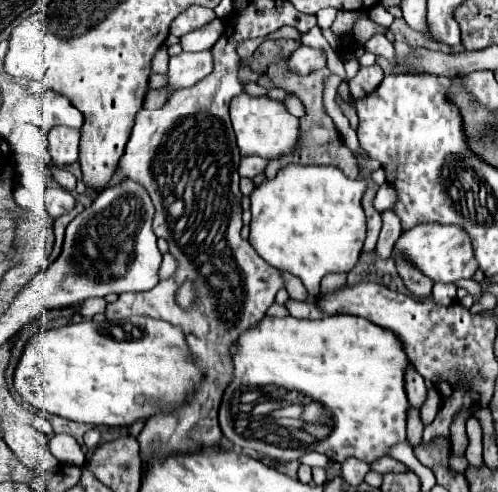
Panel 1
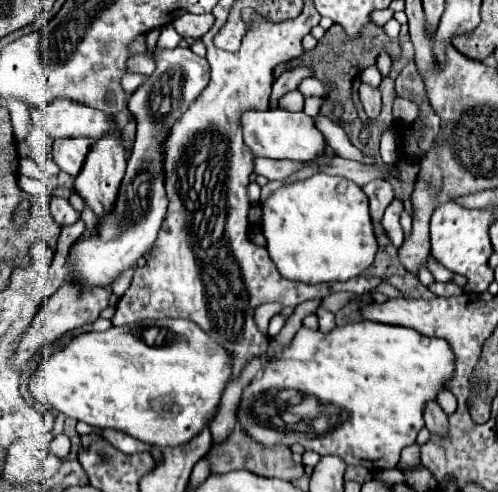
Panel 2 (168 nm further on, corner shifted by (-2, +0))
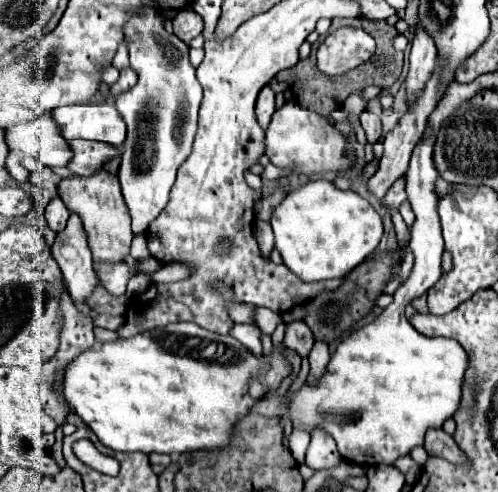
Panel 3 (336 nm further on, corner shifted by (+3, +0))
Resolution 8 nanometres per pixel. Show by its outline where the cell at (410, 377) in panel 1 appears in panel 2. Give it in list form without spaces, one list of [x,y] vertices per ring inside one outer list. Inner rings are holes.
[[[435,402],[427,404],[427,408],[425,408],[425,426],[431,434],[447,436],[449,420],[447,420],[447,414],[441,410],[439,404],[435,404]]]

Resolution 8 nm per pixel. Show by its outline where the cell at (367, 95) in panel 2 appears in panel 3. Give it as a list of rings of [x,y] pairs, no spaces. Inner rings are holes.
[[[364,110],[364,112],[360,114],[360,122],[362,122],[362,128],[364,128],[364,132],[366,132],[368,142],[370,142],[370,144],[378,142],[378,140],[380,140],[380,136],[382,136],[382,124],[380,124],[380,116],[372,114],[370,110]]]

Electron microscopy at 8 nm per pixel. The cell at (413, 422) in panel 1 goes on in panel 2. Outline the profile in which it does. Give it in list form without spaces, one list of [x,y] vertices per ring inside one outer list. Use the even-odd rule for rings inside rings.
[[[413,444],[413,446],[409,446],[409,448],[405,448],[405,450],[401,452],[401,460],[399,460],[397,468],[399,468],[401,472],[407,472],[407,470],[415,470],[415,468],[419,468],[419,466],[421,466],[419,446]]]

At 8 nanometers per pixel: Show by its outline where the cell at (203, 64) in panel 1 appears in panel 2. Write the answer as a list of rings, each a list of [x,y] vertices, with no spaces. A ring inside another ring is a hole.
[[[155,48],[153,60],[155,72],[131,94],[131,100],[127,100],[127,110],[137,120],[137,138],[127,160],[127,172],[121,182],[115,208],[99,222],[97,236],[81,238],[71,250],[71,276],[85,288],[109,288],[123,270],[135,268],[137,260],[145,256],[157,240],[169,204],[165,194],[163,146],[169,136],[169,128],[173,128],[209,82],[207,60],[195,56],[189,48]]]

